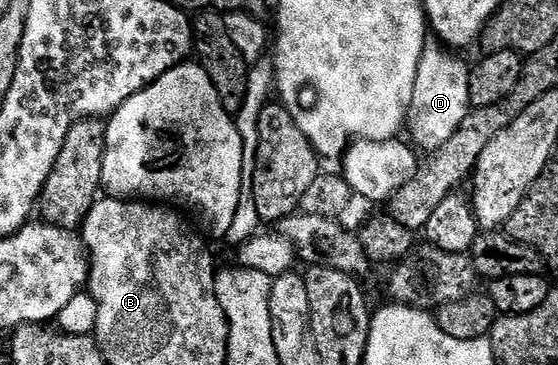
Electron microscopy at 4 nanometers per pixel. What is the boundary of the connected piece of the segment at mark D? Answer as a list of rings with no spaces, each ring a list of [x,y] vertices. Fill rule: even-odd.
[[[428,34],[417,59],[416,78],[411,78],[411,98],[407,98],[407,106],[403,106],[403,118],[399,118],[399,126],[395,126],[397,135],[404,136],[419,150],[435,146],[437,142],[447,144],[447,134],[453,132],[459,118],[472,107],[467,99],[466,81],[462,73],[459,74],[454,58],[448,57],[444,51],[446,49],[439,39]]]

